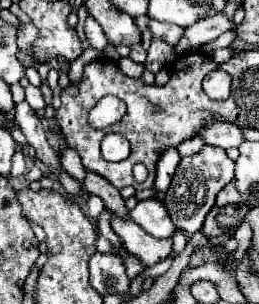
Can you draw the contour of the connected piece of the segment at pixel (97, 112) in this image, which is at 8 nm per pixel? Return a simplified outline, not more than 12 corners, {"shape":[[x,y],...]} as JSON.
{"shape":[[113,95],[96,103],[89,123],[104,129],[120,121],[126,105]]}

